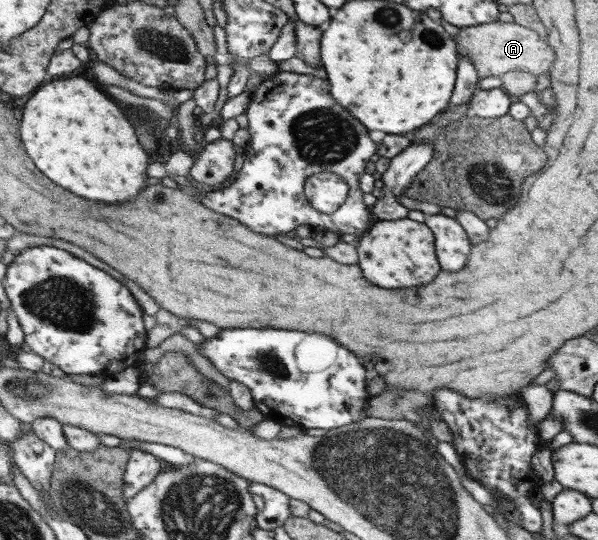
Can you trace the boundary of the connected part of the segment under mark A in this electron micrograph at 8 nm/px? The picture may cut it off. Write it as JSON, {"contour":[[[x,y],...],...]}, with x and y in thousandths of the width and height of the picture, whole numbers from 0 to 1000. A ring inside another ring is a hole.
{"contour":[[[823,41],[798,48],[764,50],[764,69],[761,76],[766,80],[766,104],[779,106],[791,120],[799,146],[814,143],[834,143],[853,131],[866,131],[871,135],[885,135],[896,143],[916,137],[923,113],[928,111],[923,89],[915,83],[911,70],[891,59],[885,50],[875,48],[875,41]]]}

